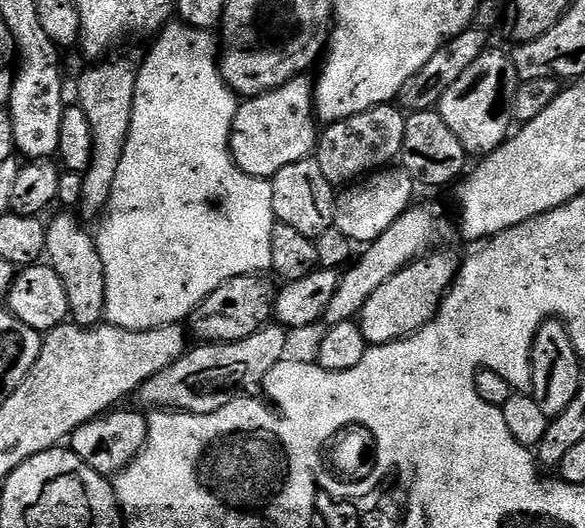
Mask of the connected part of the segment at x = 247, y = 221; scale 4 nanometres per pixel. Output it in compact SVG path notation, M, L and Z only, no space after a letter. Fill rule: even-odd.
M184 23L175 25L161 30L154 40L158 41L154 43L149 58L140 62L131 131L127 135L127 147L123 151L123 163L119 163L119 171L115 175L115 187L111 191L107 212L103 217L105 222L102 223L101 230L96 230L95 233L97 250L103 259L103 271L107 279L105 317L108 324L124 329L156 329L159 325L180 322L188 318L194 309L198 309L205 302L205 297L215 291L215 287L227 283L227 279L244 273L261 273L271 266L271 235L275 224L273 186L264 177L252 177L244 173L233 161L233 154L229 151L229 136L239 101L221 78L218 38L207 29L194 29Z

